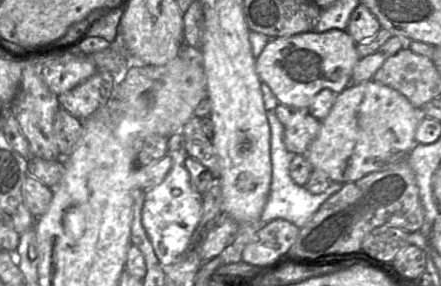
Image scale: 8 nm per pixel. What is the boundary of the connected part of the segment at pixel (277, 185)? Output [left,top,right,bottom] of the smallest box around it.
[261,81,344,229]

